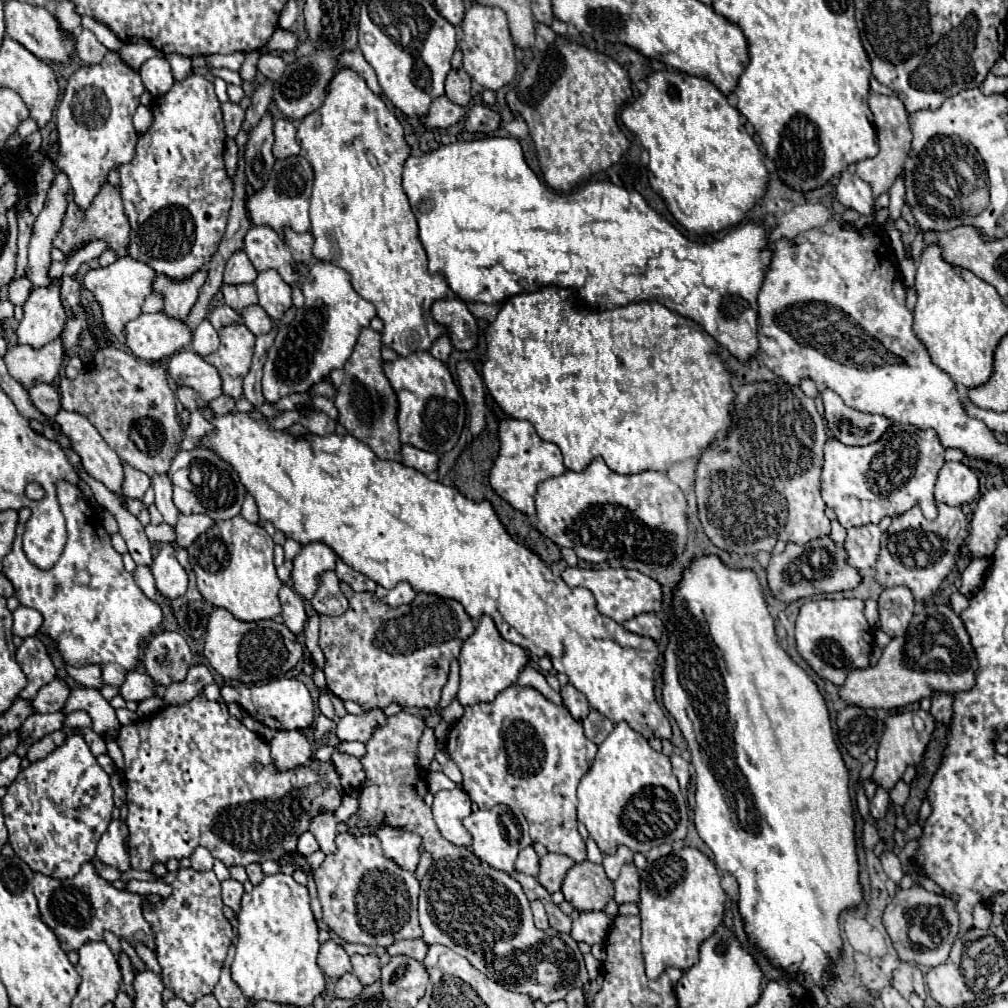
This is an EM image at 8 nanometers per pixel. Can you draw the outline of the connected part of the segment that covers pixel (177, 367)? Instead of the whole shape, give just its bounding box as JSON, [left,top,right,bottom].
[169,350,221,406]

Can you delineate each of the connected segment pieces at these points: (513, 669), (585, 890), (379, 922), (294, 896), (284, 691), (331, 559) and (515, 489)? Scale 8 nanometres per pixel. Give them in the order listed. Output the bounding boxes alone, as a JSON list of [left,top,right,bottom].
[[457,616,527,706],[561,860,613,912],[315,832,421,946],[231,874,325,1006],[221,678,315,730],[293,542,337,600],[489,418,565,516]]

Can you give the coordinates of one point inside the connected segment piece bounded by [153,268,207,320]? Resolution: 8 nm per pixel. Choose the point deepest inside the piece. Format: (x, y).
(179, 296)

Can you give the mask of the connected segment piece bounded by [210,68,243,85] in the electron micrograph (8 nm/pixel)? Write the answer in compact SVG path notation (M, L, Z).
M210 68L211 72L215 77L220 77L228 84L242 85L243 79L241 78L239 72L231 71L228 69L216 69Z

